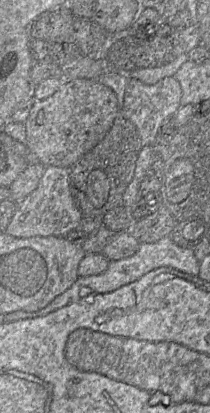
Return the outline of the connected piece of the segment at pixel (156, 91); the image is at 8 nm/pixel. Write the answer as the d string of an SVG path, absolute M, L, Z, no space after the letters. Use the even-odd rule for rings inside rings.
M167 76L154 84L147 84L130 77L127 85L121 113L136 127L141 138L142 147L152 146L162 123L172 117L181 107L182 89L174 76Z

